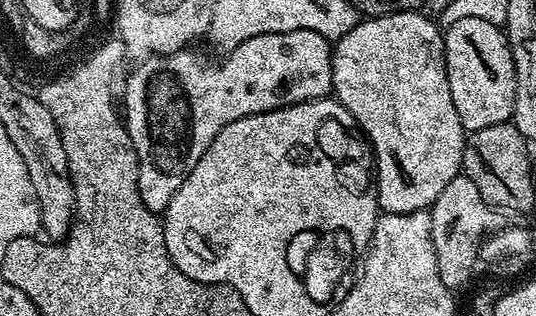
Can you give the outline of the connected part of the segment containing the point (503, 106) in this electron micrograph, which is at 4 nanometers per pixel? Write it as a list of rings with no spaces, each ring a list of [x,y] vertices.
[[[468,18],[447,28],[444,40],[448,87],[452,91],[452,103],[456,103],[456,115],[460,115],[463,129],[475,133],[484,127],[507,124],[514,116],[518,80],[514,56],[505,32],[487,20]]]

